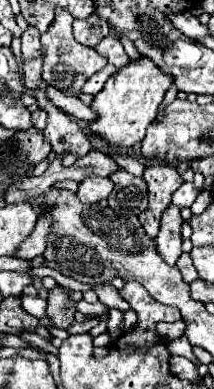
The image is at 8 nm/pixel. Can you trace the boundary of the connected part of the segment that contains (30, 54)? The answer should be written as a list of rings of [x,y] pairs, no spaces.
[[[33,26],[23,32],[21,44],[23,44],[23,60],[37,60],[37,58],[41,58],[39,32]]]

